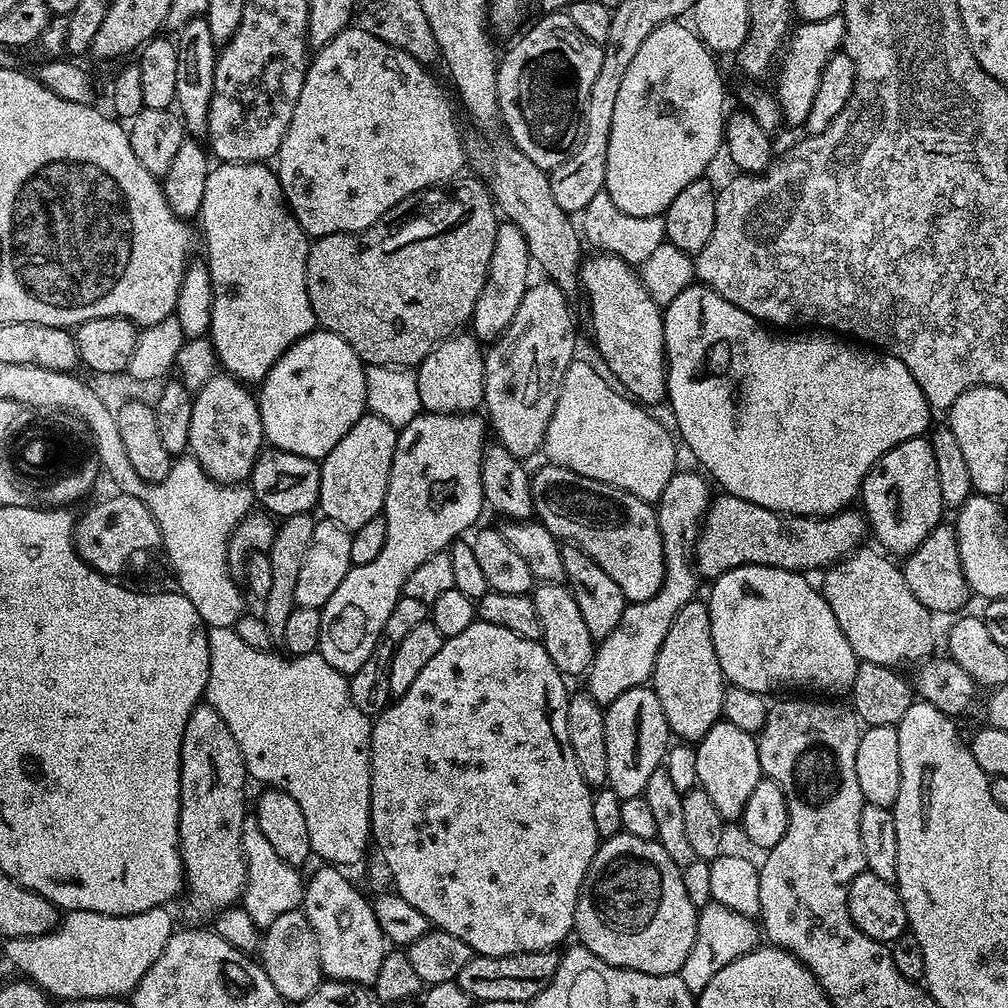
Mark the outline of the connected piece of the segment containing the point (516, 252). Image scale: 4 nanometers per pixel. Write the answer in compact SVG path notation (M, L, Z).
M501 223L496 229L494 254L490 258L488 281L486 286L482 286L482 294L478 294L478 302L470 321L471 335L475 336L481 345L495 344L514 322L514 314L518 314L518 306L522 306L522 298L530 287L528 271L533 271L533 268L534 261L532 255L528 253L528 243L522 230L514 223Z

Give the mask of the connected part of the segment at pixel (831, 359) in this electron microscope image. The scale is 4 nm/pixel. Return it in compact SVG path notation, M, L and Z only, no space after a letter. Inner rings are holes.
M693 282L689 284L686 290L682 290L682 294L678 294L678 298L674 299L669 303L664 309L664 352L668 355L668 395L666 397L667 407L672 407L672 416L676 419L676 428L675 431L678 433L680 431L679 439L682 441L684 439L684 444L689 448L690 451L696 455L696 460L701 464L699 467L703 469L705 473L713 481L717 480L718 483L721 484L723 491L730 496L737 496L738 498L746 498L746 502L750 502L751 504L757 504L758 506L762 506L766 510L774 510L775 512L779 512L787 517L789 516L815 516L817 518L821 516L834 516L838 512L843 512L845 509L849 507L848 504L851 500L855 501L860 494L860 487L862 486L862 482L866 478L866 474L869 470L875 466L878 461L882 458L882 454L886 454L893 448L894 446L898 446L902 442L906 442L910 438L914 438L915 436L924 436L925 433L929 431L930 425L933 423L932 415L934 415L933 409L930 407L927 398L922 394L922 390L918 386L918 382L914 382L914 374L910 374L910 370L907 366L902 363L898 358L894 358L893 356L889 356L887 354L881 354L876 350L865 350L863 347L857 346L855 343L849 342L847 339L841 338L836 334L796 334L793 340L787 340L787 335L784 334L776 334L780 336L771 336L769 329L765 327L761 321L755 320L753 316L750 314L746 314L746 310L738 310L738 306L734 306L730 302L726 302L726 298L722 298L718 293L714 290L710 290L709 288L704 287L703 284L699 282Z

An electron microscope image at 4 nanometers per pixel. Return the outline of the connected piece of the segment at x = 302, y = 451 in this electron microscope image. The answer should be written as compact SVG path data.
M314 330L294 342L284 351L282 358L278 358L278 362L258 388L265 441L283 452L298 454L317 462L323 460L326 454L330 454L330 450L334 450L334 446L338 446L338 442L342 442L342 438L346 438L346 430L350 430L350 426L354 426L354 422L365 415L365 367L364 361L358 358L358 354L354 354L352 347L333 332Z

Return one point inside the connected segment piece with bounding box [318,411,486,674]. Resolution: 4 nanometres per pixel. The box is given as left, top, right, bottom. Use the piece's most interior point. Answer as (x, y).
(435, 493)

